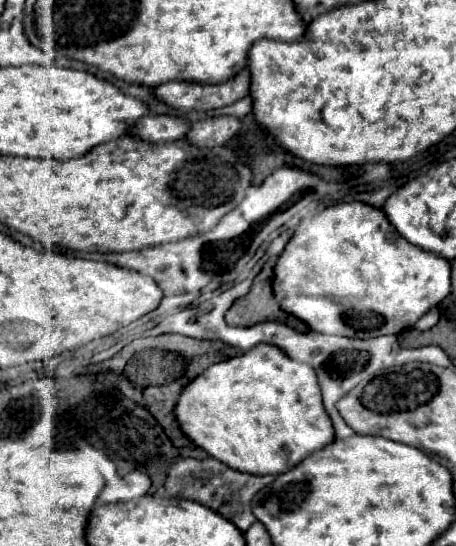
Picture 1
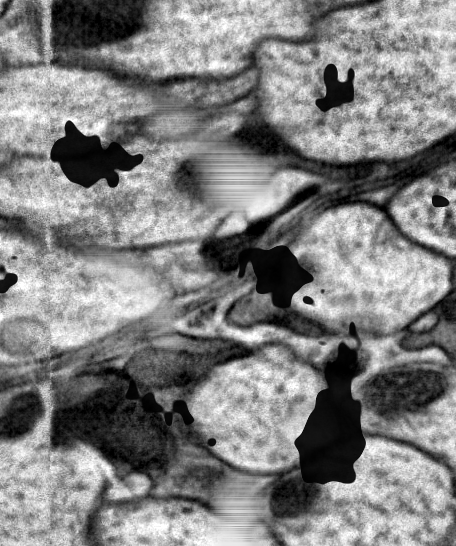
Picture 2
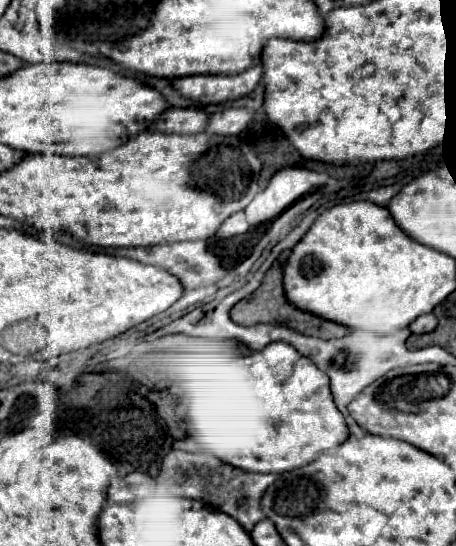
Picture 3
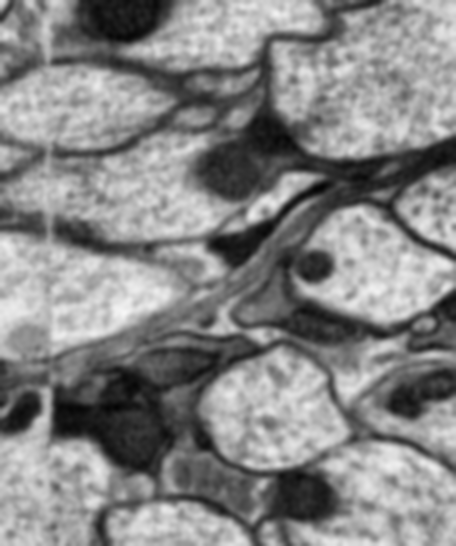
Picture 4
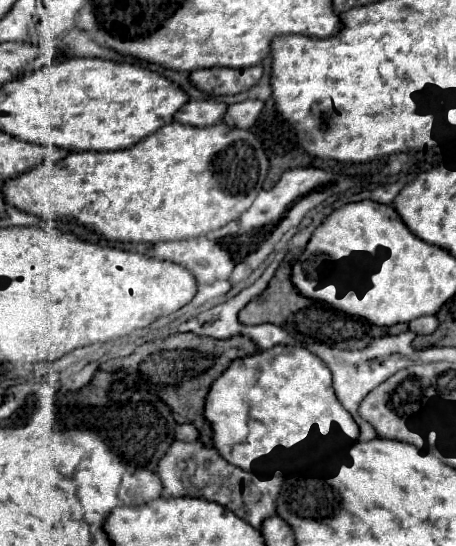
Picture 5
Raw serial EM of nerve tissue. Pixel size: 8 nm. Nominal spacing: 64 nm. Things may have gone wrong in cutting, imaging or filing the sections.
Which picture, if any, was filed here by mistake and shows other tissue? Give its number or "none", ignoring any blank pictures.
none

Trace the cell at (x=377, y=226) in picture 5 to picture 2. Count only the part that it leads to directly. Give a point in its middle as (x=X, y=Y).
(x=352, y=271)

